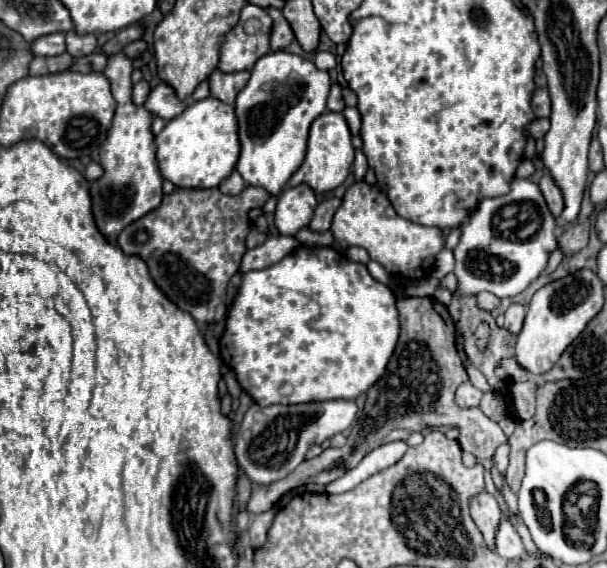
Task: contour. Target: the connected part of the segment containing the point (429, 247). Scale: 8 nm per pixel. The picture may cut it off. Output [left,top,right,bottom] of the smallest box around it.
[330,181,444,279]

